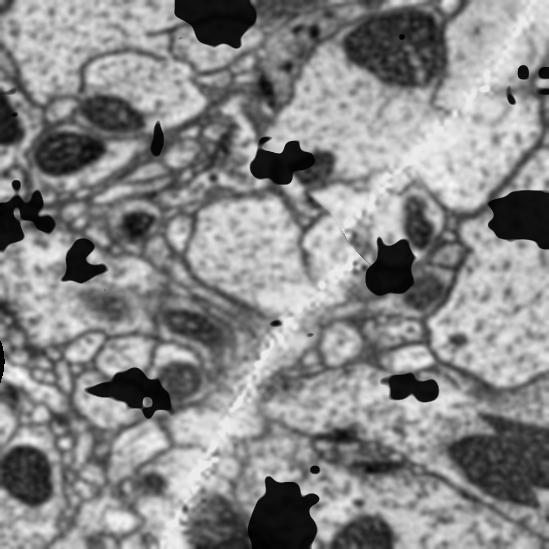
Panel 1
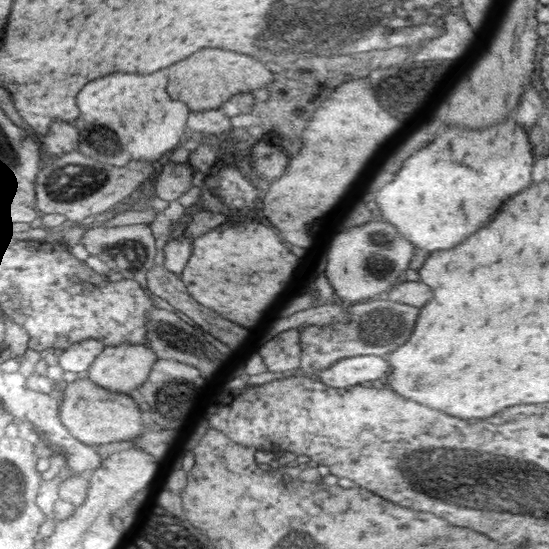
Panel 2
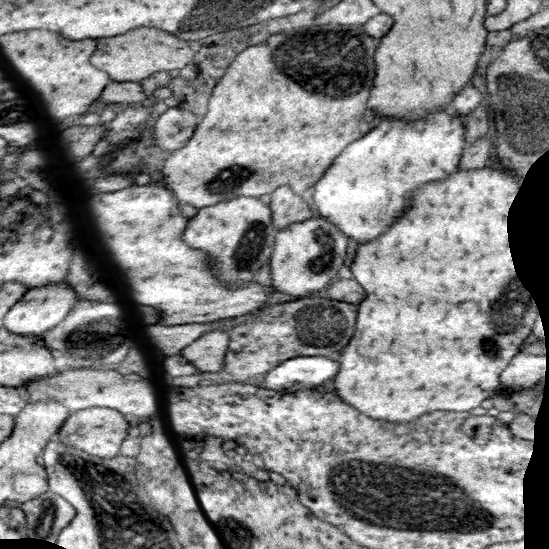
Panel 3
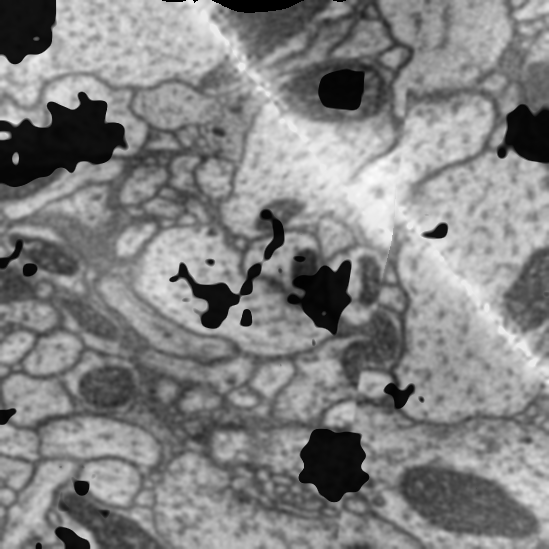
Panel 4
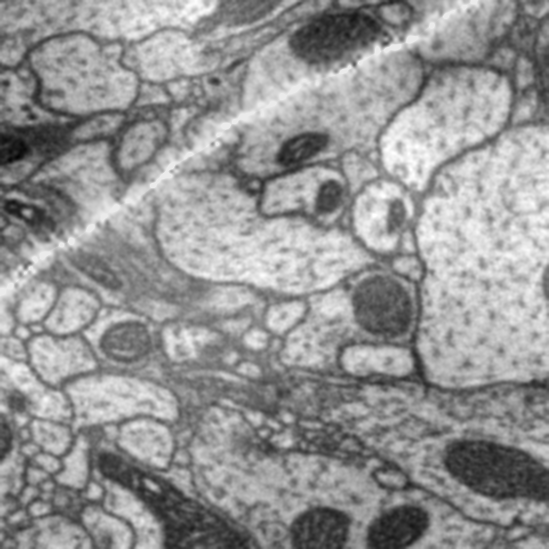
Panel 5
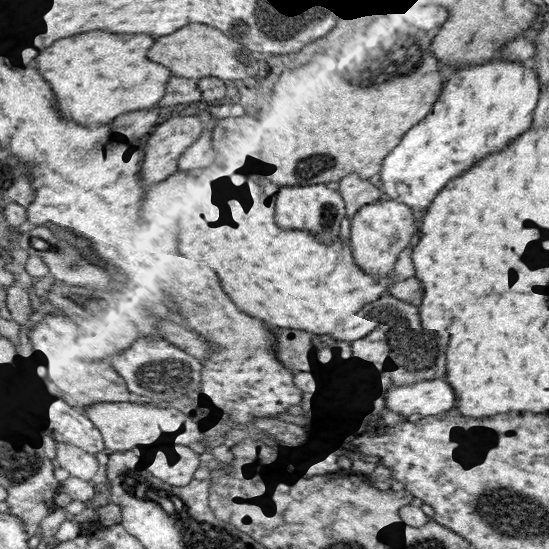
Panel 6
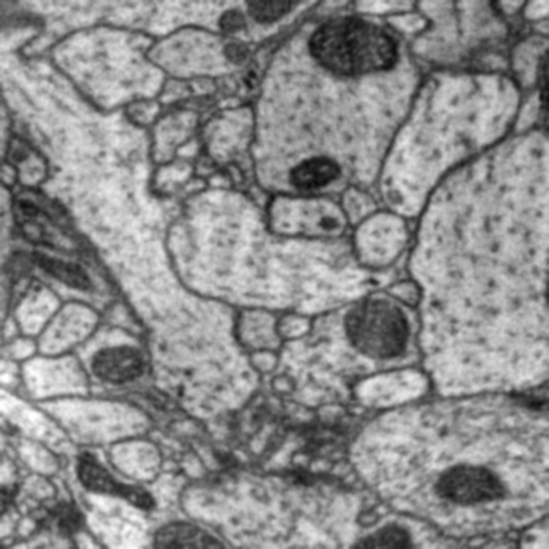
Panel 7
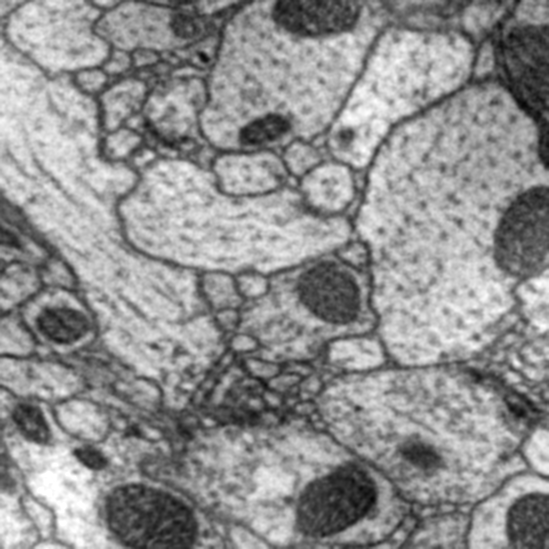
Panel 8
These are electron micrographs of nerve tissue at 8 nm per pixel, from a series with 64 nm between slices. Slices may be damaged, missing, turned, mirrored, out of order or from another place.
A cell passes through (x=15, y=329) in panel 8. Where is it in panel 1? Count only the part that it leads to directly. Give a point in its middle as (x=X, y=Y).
(x=109, y=405)

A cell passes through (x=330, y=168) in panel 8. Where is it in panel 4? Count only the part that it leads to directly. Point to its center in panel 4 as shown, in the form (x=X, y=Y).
(x=355, y=283)

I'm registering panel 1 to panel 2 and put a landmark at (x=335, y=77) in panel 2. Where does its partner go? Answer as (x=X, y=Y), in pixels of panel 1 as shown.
(x=311, y=32)

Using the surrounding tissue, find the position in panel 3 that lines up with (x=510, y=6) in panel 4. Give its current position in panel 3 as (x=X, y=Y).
(x=480, y=15)

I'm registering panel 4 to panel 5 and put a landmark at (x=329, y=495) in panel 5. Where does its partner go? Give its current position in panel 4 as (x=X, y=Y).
(x=291, y=548)

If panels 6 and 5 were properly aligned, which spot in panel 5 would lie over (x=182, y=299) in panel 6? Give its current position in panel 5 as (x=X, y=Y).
(x=132, y=267)

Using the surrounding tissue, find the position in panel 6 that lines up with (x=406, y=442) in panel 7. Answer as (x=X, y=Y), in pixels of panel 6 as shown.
(x=447, y=454)

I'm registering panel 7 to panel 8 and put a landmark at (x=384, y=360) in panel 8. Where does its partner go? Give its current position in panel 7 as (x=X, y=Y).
(x=433, y=394)

